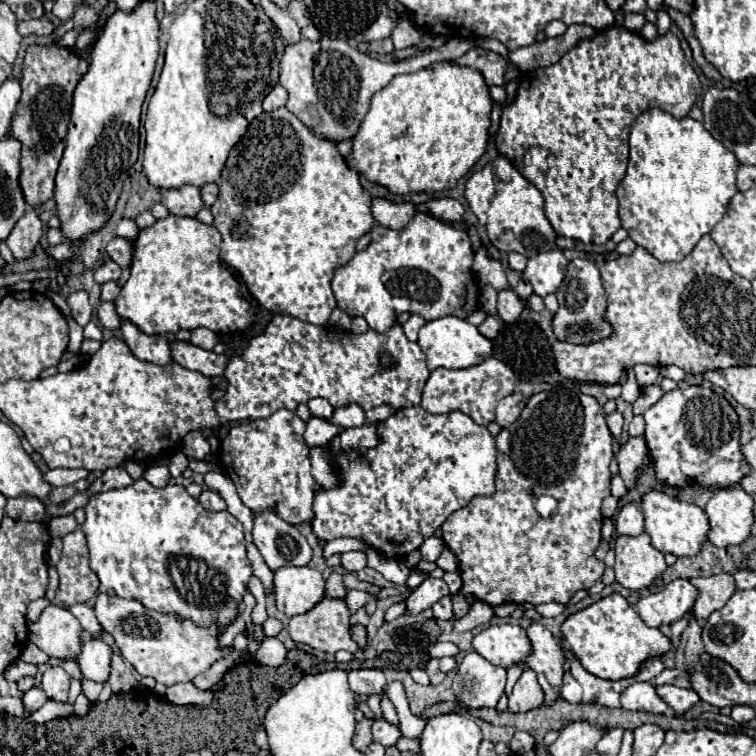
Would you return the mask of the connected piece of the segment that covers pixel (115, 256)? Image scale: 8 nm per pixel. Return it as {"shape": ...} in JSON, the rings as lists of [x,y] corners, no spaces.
{"shape":[[[126,238],[110,240],[108,246],[106,246],[106,252],[122,268],[130,266],[130,262],[132,262],[132,246],[130,246],[130,242]]]}

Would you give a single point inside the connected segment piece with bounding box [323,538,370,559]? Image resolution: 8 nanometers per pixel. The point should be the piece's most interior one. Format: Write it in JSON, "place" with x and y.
{"place":[341,545]}

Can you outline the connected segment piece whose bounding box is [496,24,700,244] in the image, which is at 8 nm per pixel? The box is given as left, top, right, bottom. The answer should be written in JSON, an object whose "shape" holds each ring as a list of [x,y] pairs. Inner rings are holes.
{"shape":[[[614,24],[598,30],[592,38],[580,40],[556,64],[532,70],[520,78],[514,102],[502,112],[496,148],[542,192],[546,218],[558,236],[574,238],[584,244],[606,244],[620,228],[616,188],[624,180],[628,166],[630,124],[638,114],[652,108],[660,108],[674,118],[686,118],[698,96],[698,74],[686,60],[680,40],[672,32],[648,42],[640,34]]]}

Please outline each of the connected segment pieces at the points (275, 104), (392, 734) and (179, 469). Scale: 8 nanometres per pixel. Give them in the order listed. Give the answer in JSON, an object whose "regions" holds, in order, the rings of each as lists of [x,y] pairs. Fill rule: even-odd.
{"regions":[[[[276,84],[272,88],[272,92],[264,98],[264,112],[274,112],[274,110],[286,106],[286,102],[288,102],[288,92],[280,84]]],[[[376,720],[372,724],[372,738],[380,742],[382,746],[396,746],[396,742],[402,738],[402,732],[398,726],[386,722],[386,720]]],[[[178,452],[178,454],[172,458],[172,464],[170,464],[168,468],[170,468],[170,476],[172,476],[172,478],[182,476],[182,472],[188,468],[188,458],[186,458],[186,454]]]]}

